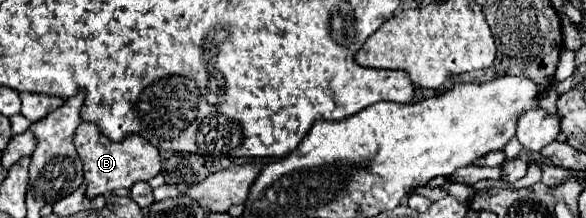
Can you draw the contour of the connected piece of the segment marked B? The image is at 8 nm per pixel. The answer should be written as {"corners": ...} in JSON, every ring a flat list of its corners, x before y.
{"corners":[[81,123,73,135,73,143,83,161,85,185,87,185,85,195,89,199,103,195,107,191,115,191,119,187,131,189,135,183,149,181,151,177,159,175,159,171,161,171,161,157,159,157,157,147,153,147,149,141,145,141,139,135,131,135,119,143,113,143,97,129,97,125]]}

